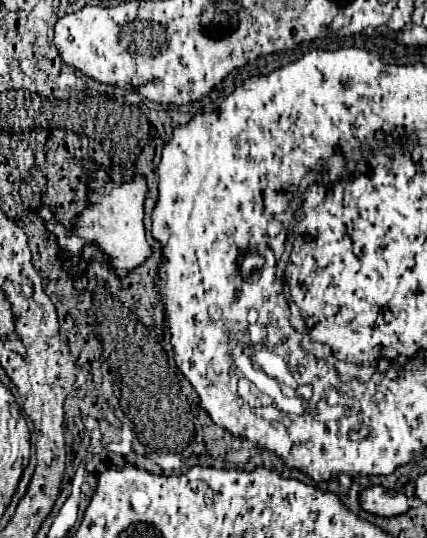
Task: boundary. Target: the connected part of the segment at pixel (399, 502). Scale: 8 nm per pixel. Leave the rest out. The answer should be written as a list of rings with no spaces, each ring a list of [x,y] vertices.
[[[369,486],[359,494],[359,504],[365,512],[375,516],[399,516],[409,510],[407,498],[401,492],[387,490],[383,486]]]

